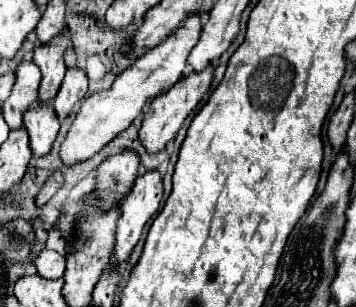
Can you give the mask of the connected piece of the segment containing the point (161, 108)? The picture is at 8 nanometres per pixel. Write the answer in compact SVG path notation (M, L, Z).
M208 64L202 72L190 72L190 74L182 76L176 84L172 84L172 88L164 90L162 94L158 94L146 106L146 114L144 114L142 128L140 128L140 142L148 148L148 152L162 150L176 136L176 132L182 128L182 124L188 118L188 114L198 106L202 96L208 92L208 88L212 84L212 78L214 78L214 70L216 70L216 66Z

